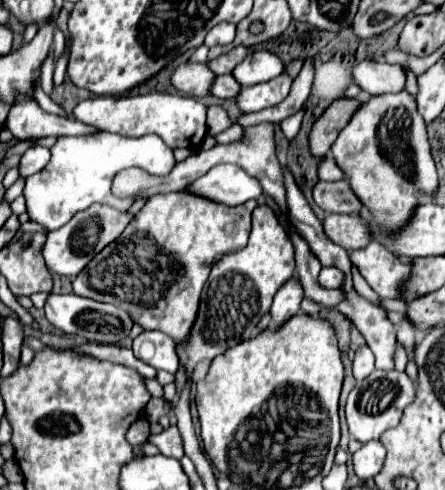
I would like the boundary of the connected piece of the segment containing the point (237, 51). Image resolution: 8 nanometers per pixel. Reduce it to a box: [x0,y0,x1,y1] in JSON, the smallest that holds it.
[208,46,248,76]

